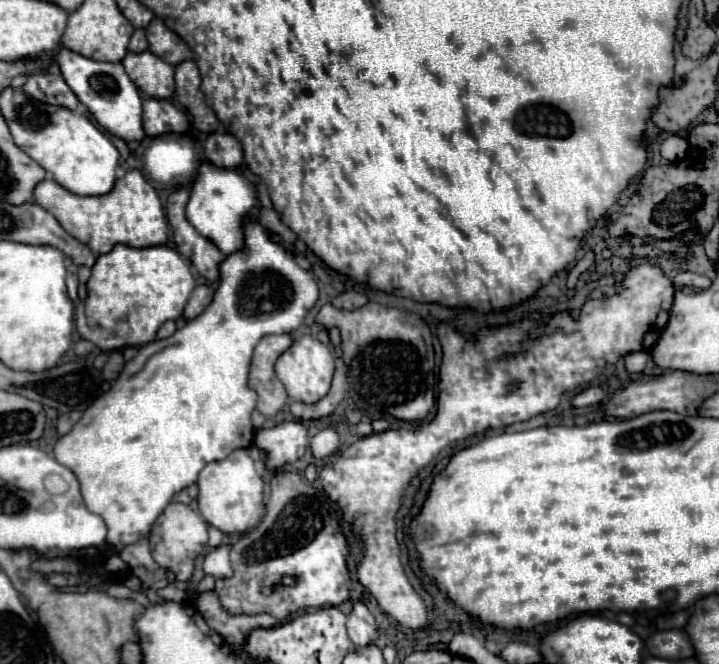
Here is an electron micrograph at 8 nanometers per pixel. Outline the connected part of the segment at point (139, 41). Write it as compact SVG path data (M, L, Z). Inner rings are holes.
M134 30L134 34L132 34L132 38L130 38L130 46L128 46L128 50L130 52L144 52L148 48L148 40L146 40L146 36L144 36L144 30Z

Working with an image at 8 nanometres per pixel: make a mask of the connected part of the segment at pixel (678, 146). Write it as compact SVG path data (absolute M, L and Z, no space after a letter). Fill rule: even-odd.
M676 134L668 136L668 138L662 142L662 146L660 146L660 154L662 154L666 160L670 160L670 162L682 160L682 158L686 156L686 152L688 152L688 142L686 142L682 136L676 136Z

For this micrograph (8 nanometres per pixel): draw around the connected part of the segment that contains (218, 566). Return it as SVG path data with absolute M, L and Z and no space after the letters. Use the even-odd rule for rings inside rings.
M220 546L220 548L214 548L214 550L210 550L210 552L206 554L206 558L204 558L204 572L206 572L206 574L212 574L214 578L226 578L226 576L232 574L230 564L226 562L228 548L230 548L230 546ZM218 554L220 554L222 562L214 562L214 560L218 560Z

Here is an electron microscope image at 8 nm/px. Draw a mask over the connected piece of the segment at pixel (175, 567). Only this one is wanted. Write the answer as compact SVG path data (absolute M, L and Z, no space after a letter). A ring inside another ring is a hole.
M172 502L160 514L150 534L150 550L152 550L154 560L164 570L170 570L180 582L190 580L192 570L194 570L194 560L206 550L206 542L208 542L208 530L206 530L204 518L200 518L200 512L192 510L186 504L178 504L178 502Z

